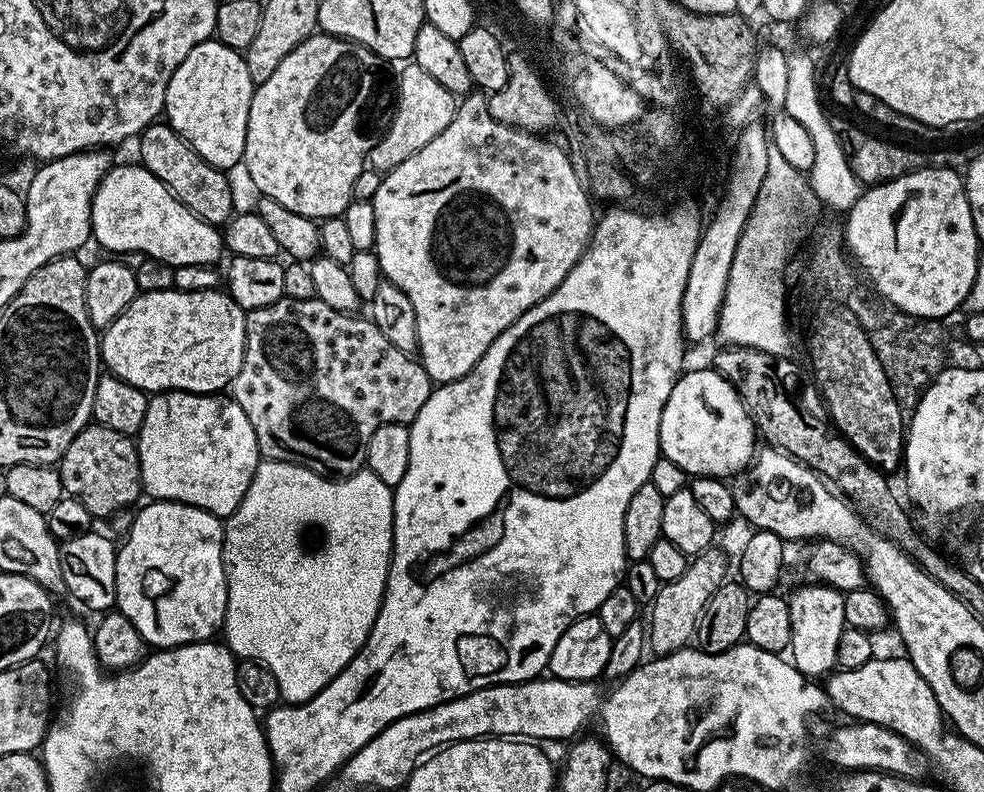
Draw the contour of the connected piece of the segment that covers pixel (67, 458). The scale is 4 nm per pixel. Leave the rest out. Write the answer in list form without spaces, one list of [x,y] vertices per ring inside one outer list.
[[[92,422],[82,429],[74,442],[70,442],[58,467],[65,493],[82,502],[82,506],[90,510],[93,518],[112,516],[115,512],[130,507],[142,496],[140,459],[135,439],[101,424]]]

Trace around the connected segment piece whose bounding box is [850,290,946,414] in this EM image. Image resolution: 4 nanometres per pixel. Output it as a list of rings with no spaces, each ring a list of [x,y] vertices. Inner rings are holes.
[[[863,290],[855,292],[850,312],[870,338],[874,354],[878,354],[878,362],[882,362],[882,370],[886,370],[886,378],[890,378],[890,386],[894,390],[894,398],[898,398],[898,406],[905,414],[910,414],[932,383],[934,373],[945,367],[944,348],[940,345],[944,340],[943,334],[939,332],[941,321],[921,320],[919,316],[911,316],[898,310],[883,298],[872,294],[867,296]]]

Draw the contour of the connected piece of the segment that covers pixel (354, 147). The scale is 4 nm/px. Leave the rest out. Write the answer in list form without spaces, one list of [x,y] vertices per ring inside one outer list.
[[[314,34],[306,38],[286,58],[282,58],[282,63],[276,67],[274,74],[266,78],[266,82],[255,85],[252,101],[250,102],[250,118],[246,126],[246,146],[244,147],[244,159],[242,168],[248,171],[248,176],[252,179],[252,184],[257,188],[260,196],[274,198],[274,202],[282,202],[286,210],[294,210],[294,214],[302,214],[306,218],[323,222],[332,216],[343,216],[344,212],[352,203],[352,191],[354,182],[358,179],[358,174],[366,166],[370,140],[360,133],[360,111],[365,111],[370,100],[370,78],[378,70],[378,58],[366,46],[362,46],[353,40],[343,40],[340,36],[330,36],[327,34]]]

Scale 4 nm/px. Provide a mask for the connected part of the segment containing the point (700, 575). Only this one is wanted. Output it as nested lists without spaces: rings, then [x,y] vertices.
[[[710,547],[700,555],[691,557],[686,574],[682,574],[682,578],[660,585],[658,594],[650,605],[652,617],[646,620],[646,644],[651,651],[653,648],[656,656],[668,656],[680,648],[689,647],[710,594],[714,594],[714,590],[718,590],[718,586],[729,579],[728,560],[718,548]]]

